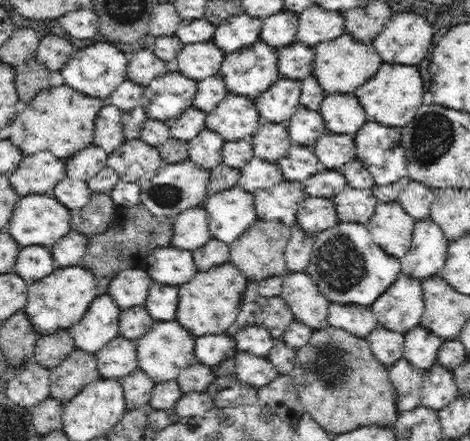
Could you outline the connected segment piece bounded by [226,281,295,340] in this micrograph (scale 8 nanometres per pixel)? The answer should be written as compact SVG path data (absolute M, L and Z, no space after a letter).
M249 281L241 298L239 313L226 330L226 335L234 337L238 329L257 324L264 325L277 340L294 321L291 308L280 295L263 297L259 292L259 283Z

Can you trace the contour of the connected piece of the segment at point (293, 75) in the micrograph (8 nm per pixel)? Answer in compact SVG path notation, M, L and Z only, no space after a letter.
M295 40L288 46L276 49L280 76L302 82L313 74L315 58L313 47Z

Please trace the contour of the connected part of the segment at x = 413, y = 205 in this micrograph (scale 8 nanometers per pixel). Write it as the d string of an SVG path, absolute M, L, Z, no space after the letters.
M409 179L409 183L399 194L398 201L406 213L417 222L430 217L431 204L436 200L435 192L434 188Z

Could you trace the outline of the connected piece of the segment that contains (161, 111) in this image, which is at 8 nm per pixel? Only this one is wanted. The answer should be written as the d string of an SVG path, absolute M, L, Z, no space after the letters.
M179 71L154 78L143 88L141 105L148 119L168 122L194 105L197 82Z

